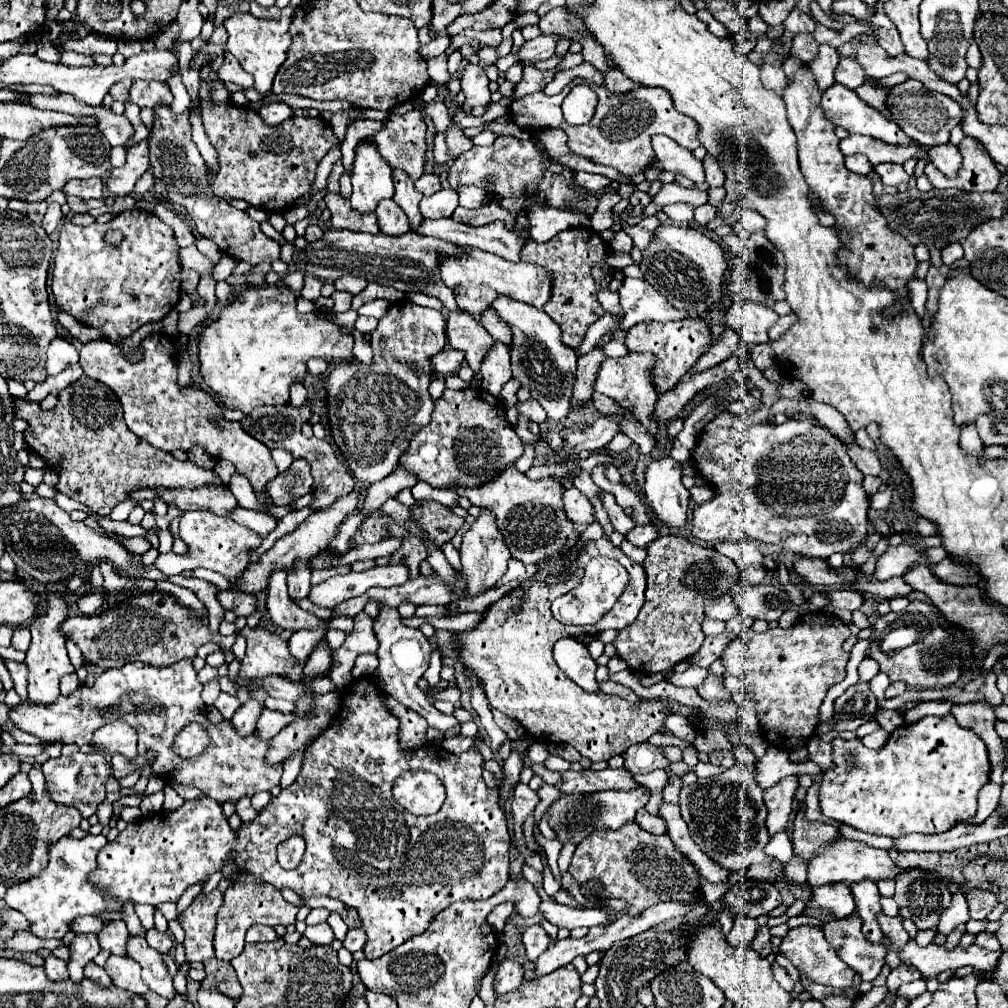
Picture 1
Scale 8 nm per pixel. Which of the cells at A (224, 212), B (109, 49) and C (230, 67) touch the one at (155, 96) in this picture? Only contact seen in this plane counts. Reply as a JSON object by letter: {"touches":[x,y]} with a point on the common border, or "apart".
{"A":{"touches":[161,104]},"B":"apart","C":"apart"}

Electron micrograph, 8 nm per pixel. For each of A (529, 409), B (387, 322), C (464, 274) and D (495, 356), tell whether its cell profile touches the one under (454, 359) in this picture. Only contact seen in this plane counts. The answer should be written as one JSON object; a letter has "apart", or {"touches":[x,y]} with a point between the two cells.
{"A":"apart","B":{"touches":[433,357]},"C":"apart","D":"apart"}

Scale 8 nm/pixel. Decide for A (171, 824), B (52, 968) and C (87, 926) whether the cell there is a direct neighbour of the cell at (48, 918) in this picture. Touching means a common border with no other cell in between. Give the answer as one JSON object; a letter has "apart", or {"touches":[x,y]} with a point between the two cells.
{"A":{"touches":[94,885]},"B":"apart","C":{"touches":[78,917]}}

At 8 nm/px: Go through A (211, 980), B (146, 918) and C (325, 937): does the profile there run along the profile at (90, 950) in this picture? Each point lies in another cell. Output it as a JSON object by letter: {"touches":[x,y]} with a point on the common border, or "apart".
{"A":"apart","B":"apart","C":"apart"}

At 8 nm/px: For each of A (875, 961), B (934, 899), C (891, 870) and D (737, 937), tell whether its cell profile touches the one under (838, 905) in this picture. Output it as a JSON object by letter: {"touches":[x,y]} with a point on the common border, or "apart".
{"A":{"touches":[839,918]},"B":"apart","C":{"touches":[833,882]},"D":"apart"}

